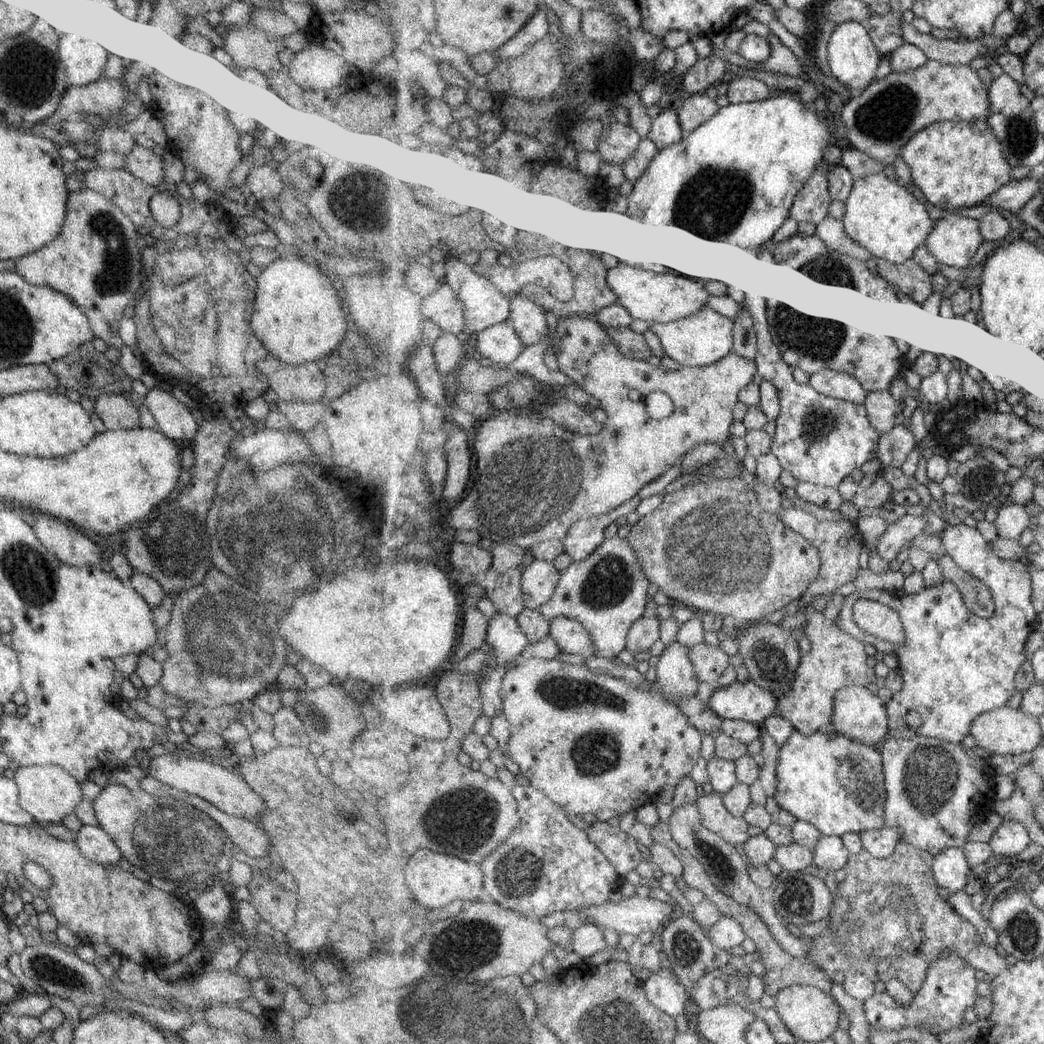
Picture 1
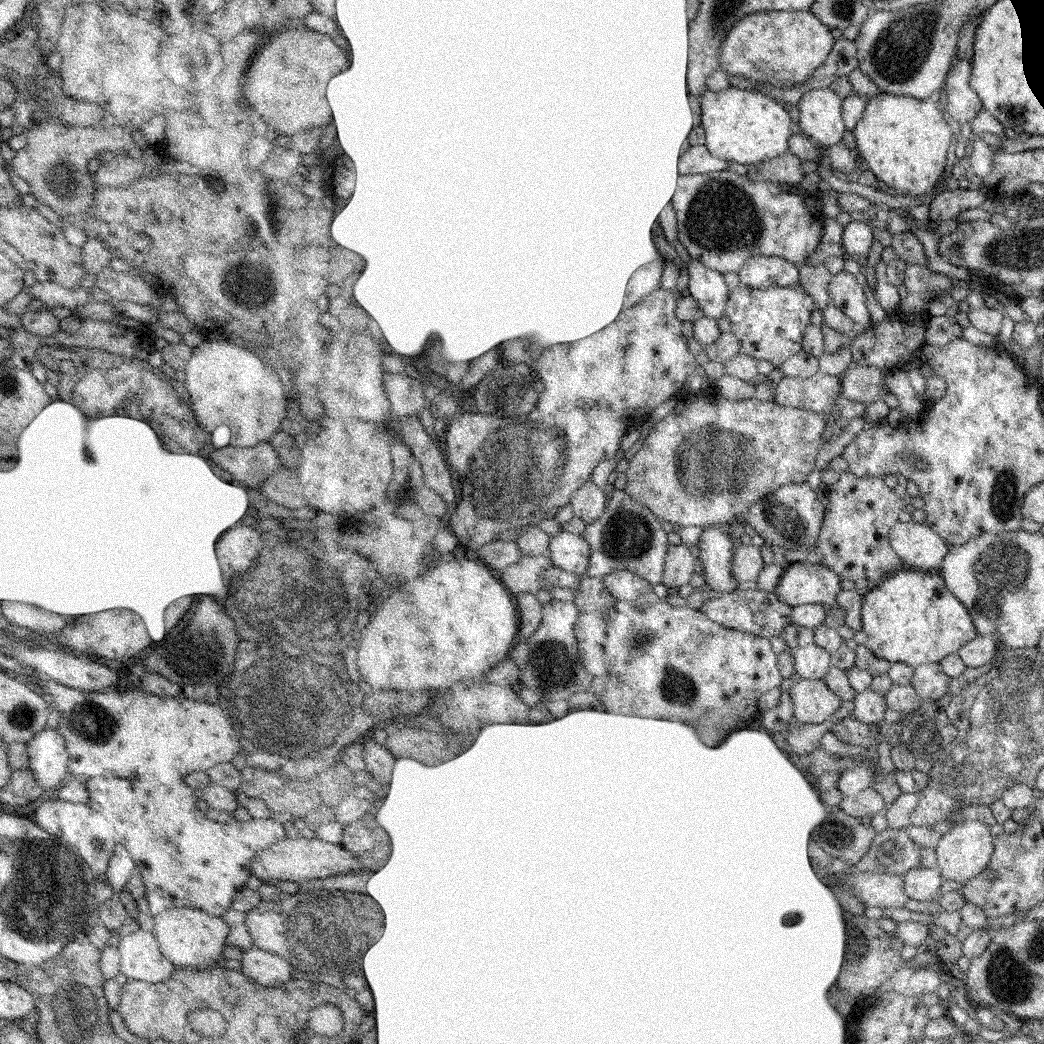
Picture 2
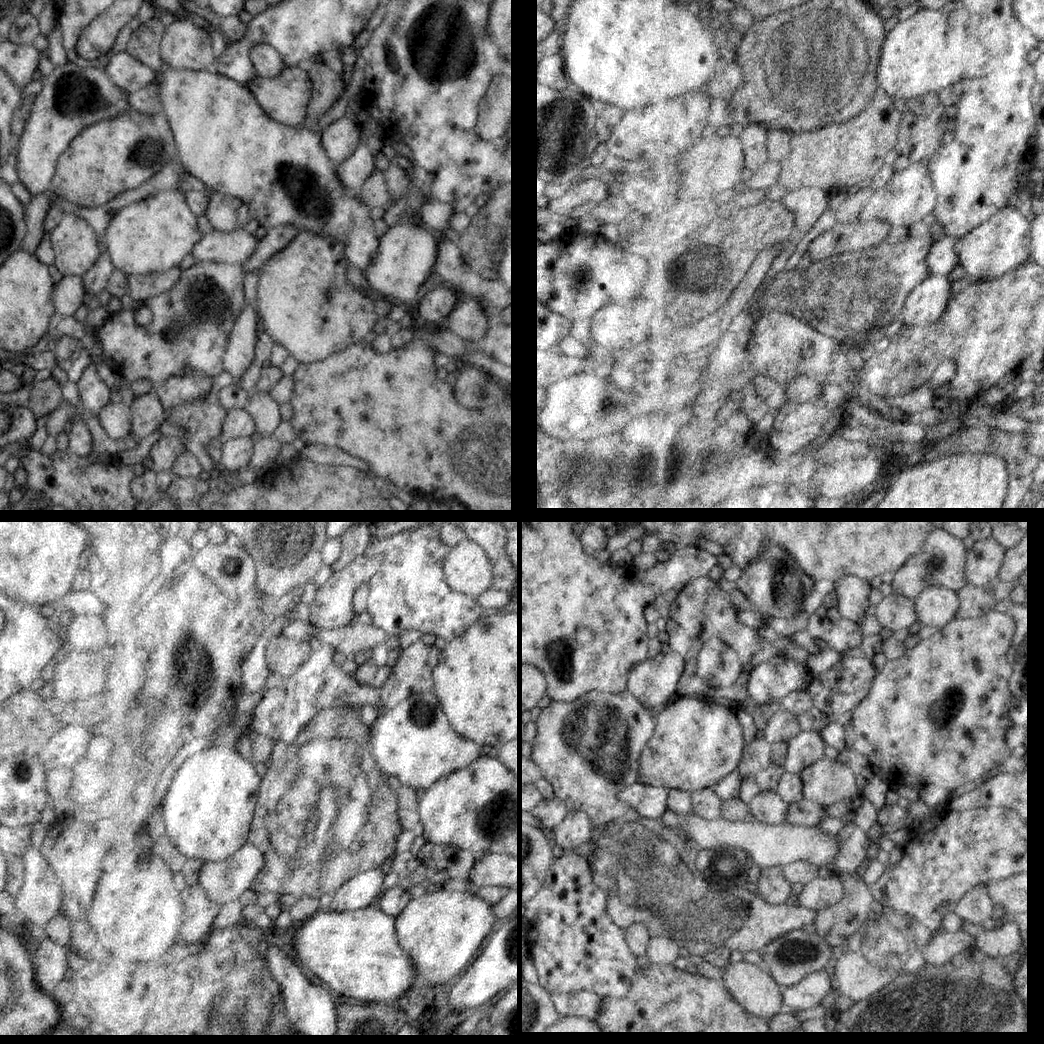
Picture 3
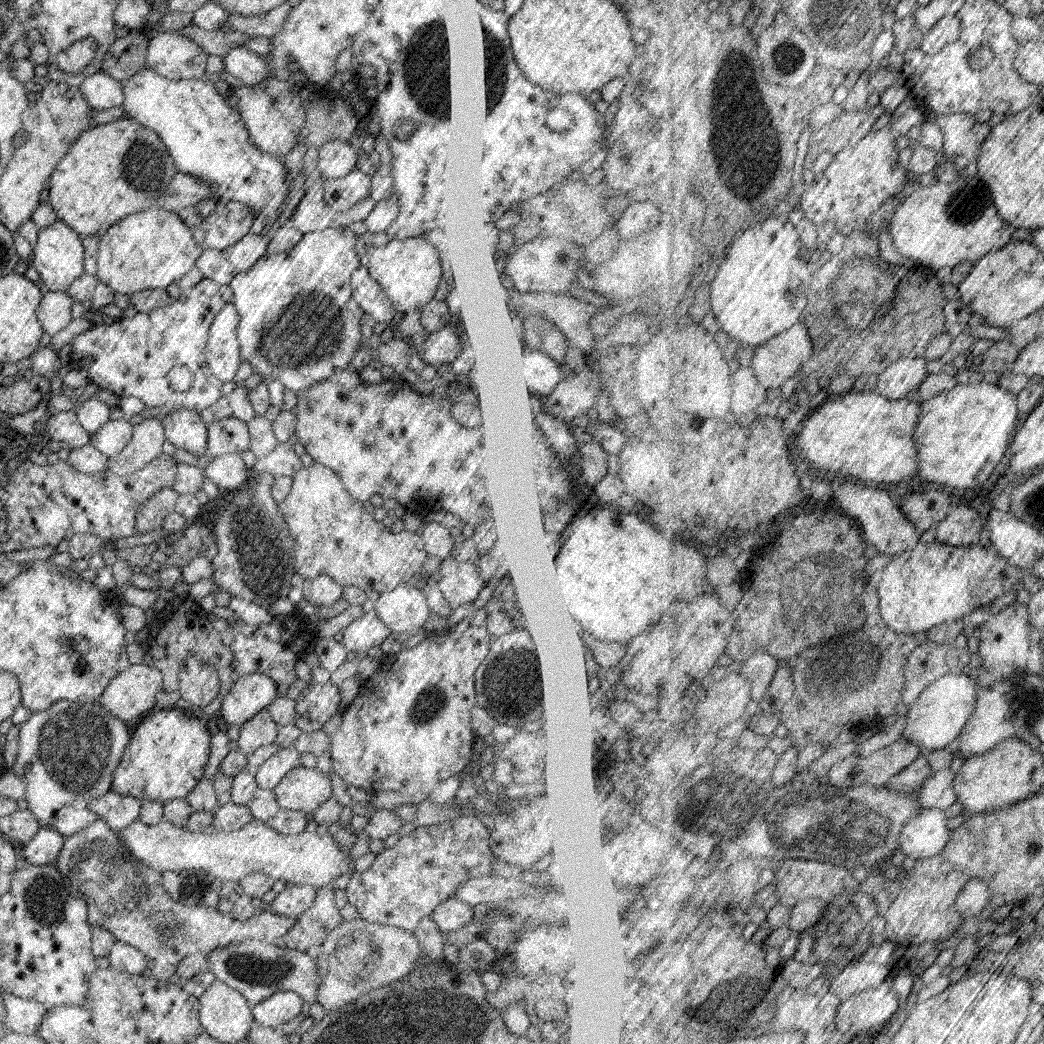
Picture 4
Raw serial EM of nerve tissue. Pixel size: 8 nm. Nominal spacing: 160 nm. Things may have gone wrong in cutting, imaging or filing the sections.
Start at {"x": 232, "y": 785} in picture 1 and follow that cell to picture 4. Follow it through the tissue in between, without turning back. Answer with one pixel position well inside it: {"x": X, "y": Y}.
{"x": 937, "y": 717}

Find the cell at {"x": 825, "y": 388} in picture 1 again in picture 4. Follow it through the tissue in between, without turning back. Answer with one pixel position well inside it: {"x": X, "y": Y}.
{"x": 181, "y": 428}

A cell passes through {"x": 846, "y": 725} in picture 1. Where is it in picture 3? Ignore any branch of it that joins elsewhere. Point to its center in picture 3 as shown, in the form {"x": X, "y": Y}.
{"x": 650, "y": 683}

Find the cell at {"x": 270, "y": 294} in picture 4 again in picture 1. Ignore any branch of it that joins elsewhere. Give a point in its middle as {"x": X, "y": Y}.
{"x": 697, "y": 342}

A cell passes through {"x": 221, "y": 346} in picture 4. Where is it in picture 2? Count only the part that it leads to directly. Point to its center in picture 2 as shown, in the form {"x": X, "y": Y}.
{"x": 710, "y": 287}

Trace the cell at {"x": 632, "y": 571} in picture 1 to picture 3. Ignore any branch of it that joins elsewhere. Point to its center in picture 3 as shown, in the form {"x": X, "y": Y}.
{"x": 938, "y": 562}

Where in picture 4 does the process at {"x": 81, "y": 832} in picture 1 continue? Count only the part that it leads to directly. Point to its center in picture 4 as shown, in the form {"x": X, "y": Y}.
{"x": 924, "y": 838}

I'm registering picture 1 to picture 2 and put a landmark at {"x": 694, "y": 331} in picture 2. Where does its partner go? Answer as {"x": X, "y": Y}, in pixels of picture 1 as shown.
{"x": 751, "y": 417}

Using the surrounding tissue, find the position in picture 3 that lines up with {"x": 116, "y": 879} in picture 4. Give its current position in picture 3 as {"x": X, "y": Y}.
{"x": 644, "y": 864}

